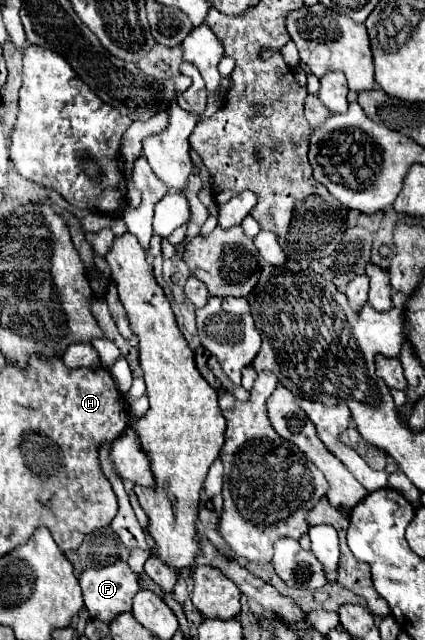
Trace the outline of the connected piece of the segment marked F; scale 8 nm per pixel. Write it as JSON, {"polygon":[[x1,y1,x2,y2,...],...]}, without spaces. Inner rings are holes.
{"polygon":[[115,561,103,569,87,569,79,577,83,601,91,617,111,623,113,617,131,609,131,601,139,591,137,575,127,561]]}

